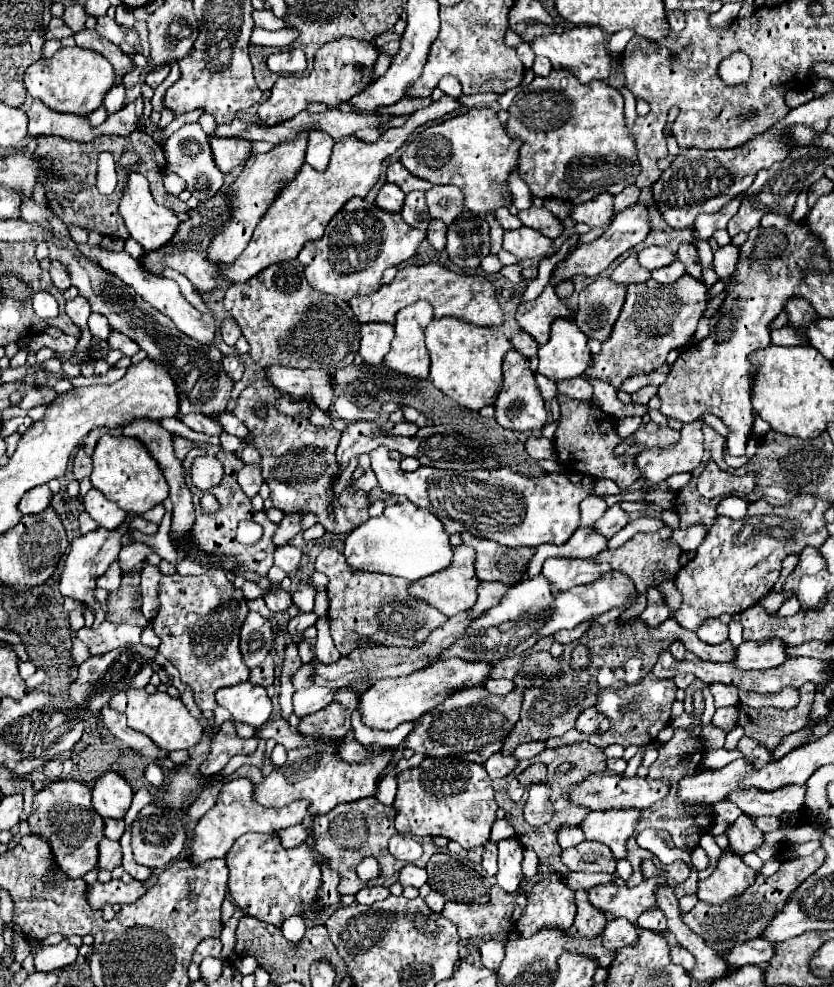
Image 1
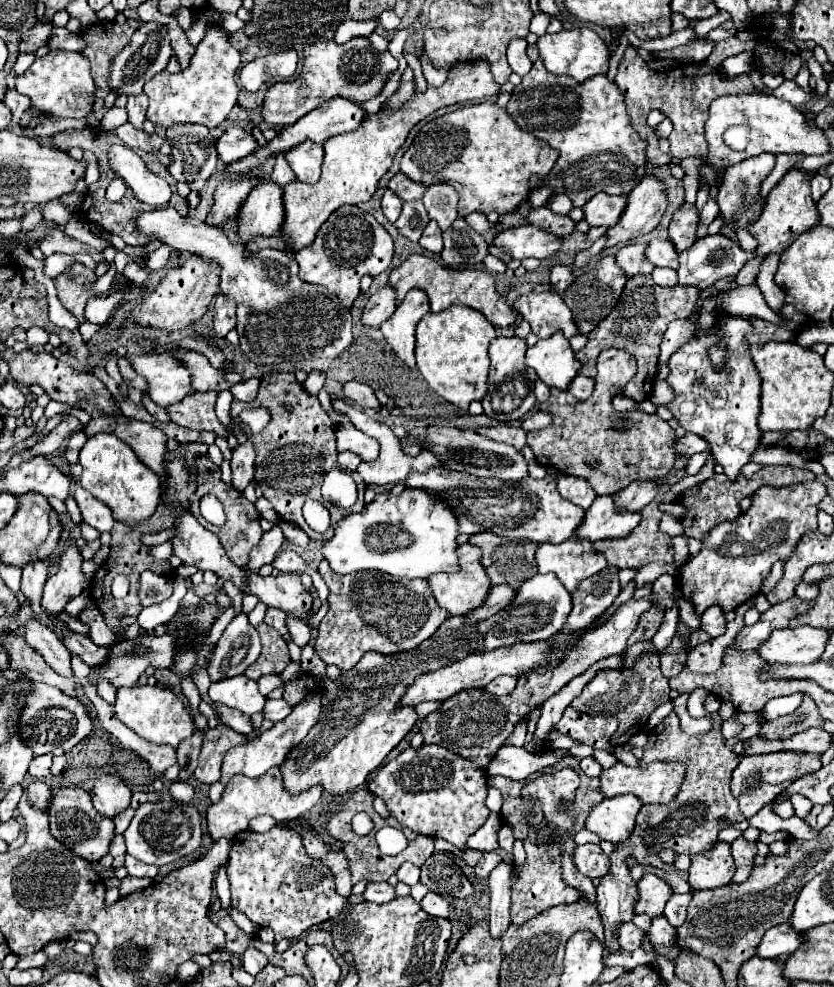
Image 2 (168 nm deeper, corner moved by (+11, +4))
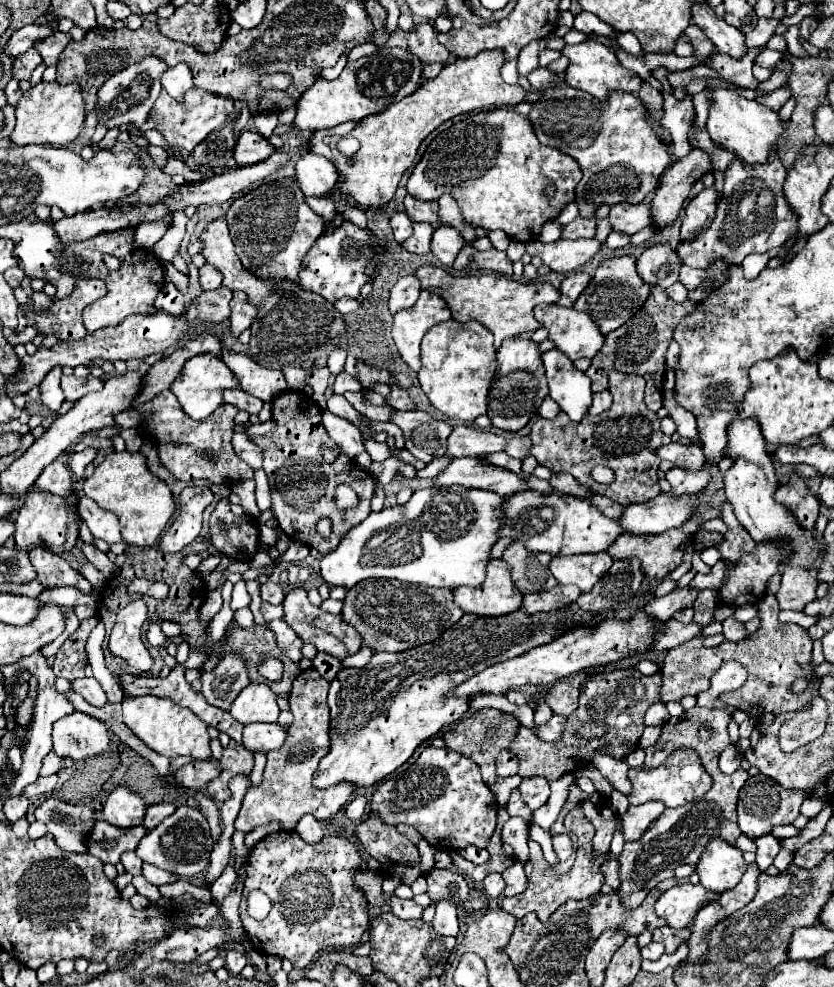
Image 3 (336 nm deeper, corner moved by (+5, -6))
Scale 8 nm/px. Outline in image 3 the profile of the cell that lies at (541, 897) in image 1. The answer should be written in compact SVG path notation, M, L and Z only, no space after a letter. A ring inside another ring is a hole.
M575 807L571 809L567 815L565 815L565 827L571 835L577 837L577 857L575 857L575 863L573 867L559 875L555 871L551 871L551 867L547 865L545 857L541 855L541 847L529 839L529 861L525 863L525 873L527 873L527 889L521 893L521 895L515 895L515 897L505 897L501 907L503 911L515 915L517 919L525 917L527 913L535 913L543 923L549 919L549 915L559 907L563 905L567 899L589 899L591 895L597 895L601 891L601 885L603 885L603 875L599 873L599 865L605 861L605 855L597 857L595 863L591 863L591 837L595 833L591 821L583 815L583 809L581 807Z

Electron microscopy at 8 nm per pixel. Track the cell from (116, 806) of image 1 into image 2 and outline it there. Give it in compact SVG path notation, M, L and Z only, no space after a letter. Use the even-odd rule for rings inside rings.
M101 775L91 791L93 805L103 817L115 817L131 803L131 789L117 775Z

